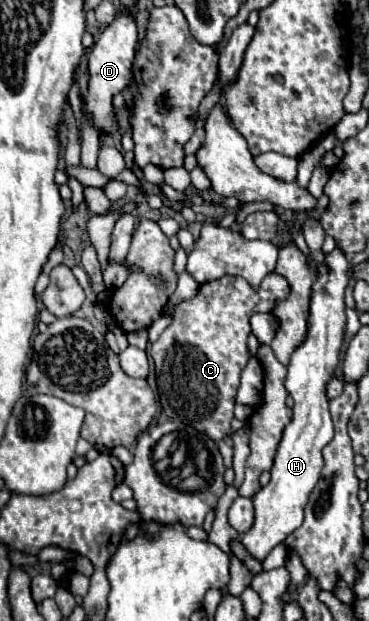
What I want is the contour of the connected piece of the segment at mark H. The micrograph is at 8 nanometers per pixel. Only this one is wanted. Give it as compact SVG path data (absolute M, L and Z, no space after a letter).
M335 248L331 254L325 256L325 264L329 266L329 272L319 274L313 284L307 338L293 352L291 364L287 368L285 388L295 400L293 418L283 430L275 464L271 468L271 482L253 496L255 524L251 526L249 532L239 536L243 546L251 552L251 556L255 556L261 562L271 552L271 548L281 544L293 530L301 526L303 508L323 468L321 450L331 442L331 436L333 436L333 422L329 414L329 400L325 396L325 386L331 380L331 374L339 362L339 348L345 332L343 296L349 284L349 274L347 274L349 260L339 248Z

